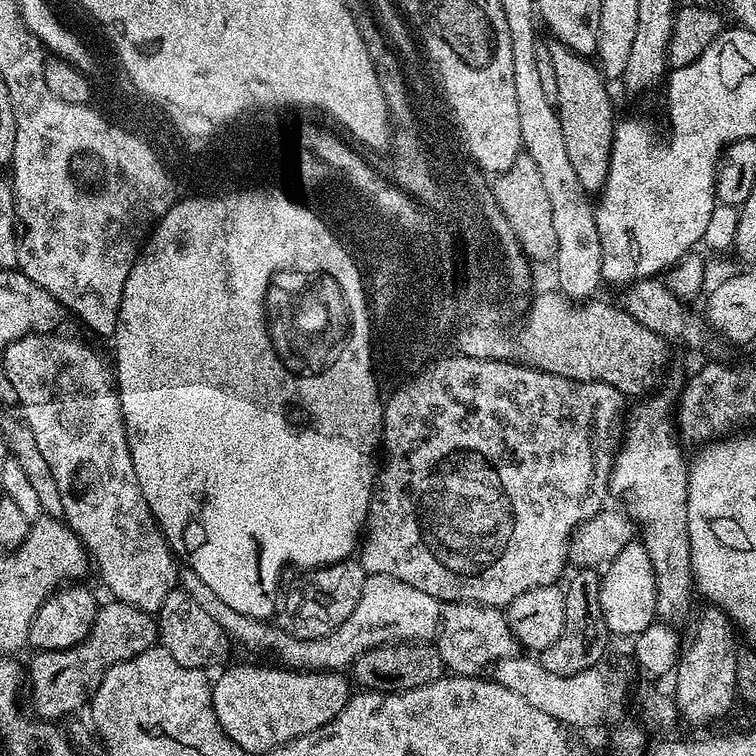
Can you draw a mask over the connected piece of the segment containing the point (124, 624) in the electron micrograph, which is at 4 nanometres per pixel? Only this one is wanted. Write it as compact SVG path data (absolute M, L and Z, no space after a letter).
M112 598L109 604L101 603L96 610L94 626L90 634L78 646L66 650L35 653L32 665L26 668L26 684L32 687L32 708L41 720L59 721L59 716L68 716L87 705L98 690L102 678L118 662L126 662L158 640L158 624L149 613L138 610L121 600Z

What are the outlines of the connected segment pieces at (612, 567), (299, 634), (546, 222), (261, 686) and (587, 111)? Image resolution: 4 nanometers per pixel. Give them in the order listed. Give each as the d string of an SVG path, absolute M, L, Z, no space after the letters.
M643 543L628 544L603 569L600 577L600 609L609 633L616 635L617 632L628 638L635 638L657 619L654 566L650 566L650 554L646 554Z
M349 558L333 564L325 564L322 568L313 568L307 573L301 588L296 588L288 596L288 613L282 620L282 627L294 638L313 640L319 636L330 634L350 614L354 614L354 606L358 606L358 598L362 598L362 586L369 573L364 571L359 559Z
M522 154L514 161L512 172L504 175L504 180L500 182L496 198L506 222L510 222L514 238L529 261L555 261L558 237L554 235L554 214L550 214L550 201L542 186L542 178L538 175L538 166L534 166L534 161L529 156Z
M236 664L233 668L225 667L225 672L212 684L216 720L245 754L266 754L272 748L289 744L326 726L326 722L333 720L348 701L350 680L339 671L287 670L279 667Z
M559 42L549 43L548 49L558 81L558 98L554 103L562 122L567 154L578 173L578 182L582 182L582 190L598 194L604 188L612 153L614 119L612 120L612 96L608 93L609 81L589 57L580 55L574 49Z

